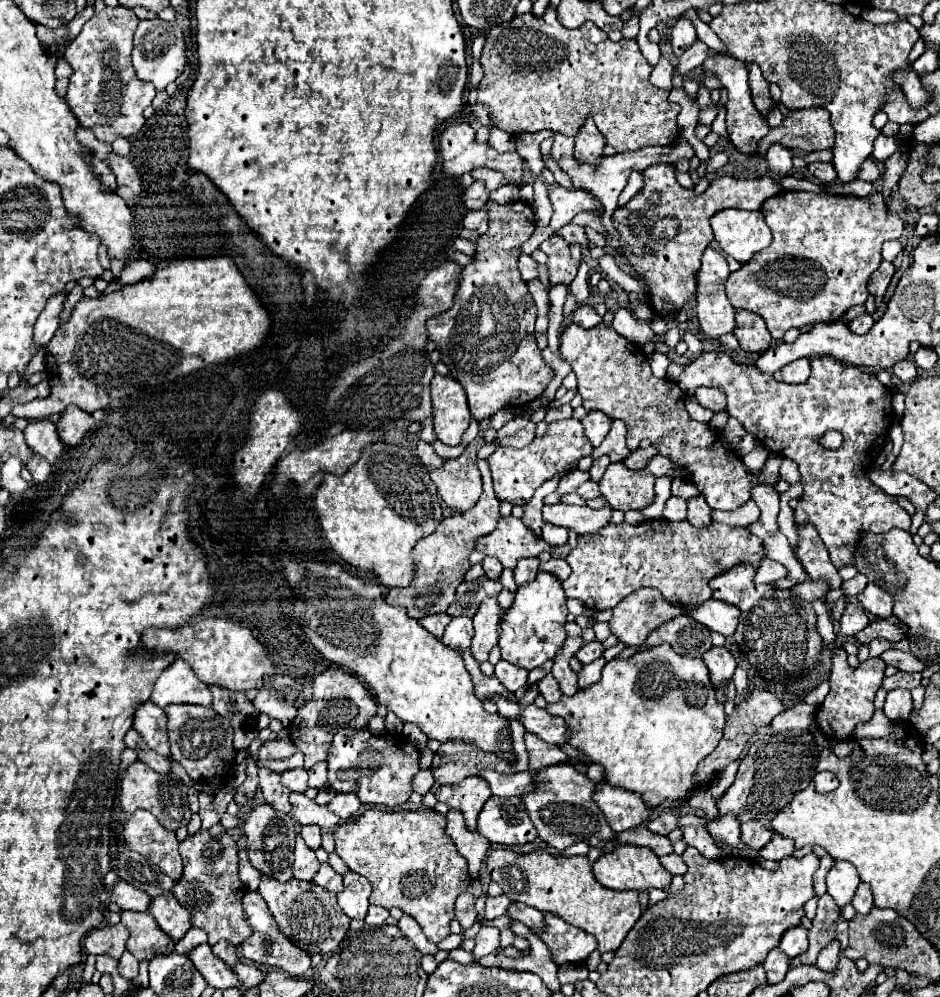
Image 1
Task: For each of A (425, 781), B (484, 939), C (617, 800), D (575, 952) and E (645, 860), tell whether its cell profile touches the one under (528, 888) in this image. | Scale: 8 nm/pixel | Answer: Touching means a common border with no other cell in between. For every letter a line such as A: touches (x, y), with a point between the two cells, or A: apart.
A: apart
B: apart
C: apart
D: touches (574, 926)
E: touches (606, 886)

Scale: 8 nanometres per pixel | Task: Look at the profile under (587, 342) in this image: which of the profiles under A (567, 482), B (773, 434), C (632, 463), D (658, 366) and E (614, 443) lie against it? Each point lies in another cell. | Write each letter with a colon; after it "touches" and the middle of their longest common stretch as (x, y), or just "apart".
A: apart
B: touches (680, 389)
C: touches (656, 447)
D: touches (652, 372)
E: touches (626, 432)

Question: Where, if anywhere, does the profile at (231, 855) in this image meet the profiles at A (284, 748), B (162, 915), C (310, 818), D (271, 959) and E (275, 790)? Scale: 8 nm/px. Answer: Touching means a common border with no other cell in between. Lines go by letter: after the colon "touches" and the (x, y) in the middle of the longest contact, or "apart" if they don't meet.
A: apart
B: touches (184, 907)
C: apart
D: touches (246, 919)
E: apart

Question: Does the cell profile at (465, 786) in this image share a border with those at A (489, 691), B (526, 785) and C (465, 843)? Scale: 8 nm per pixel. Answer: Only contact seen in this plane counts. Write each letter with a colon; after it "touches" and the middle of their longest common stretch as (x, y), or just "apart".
A: apart
B: touches (487, 782)
C: touches (463, 820)

